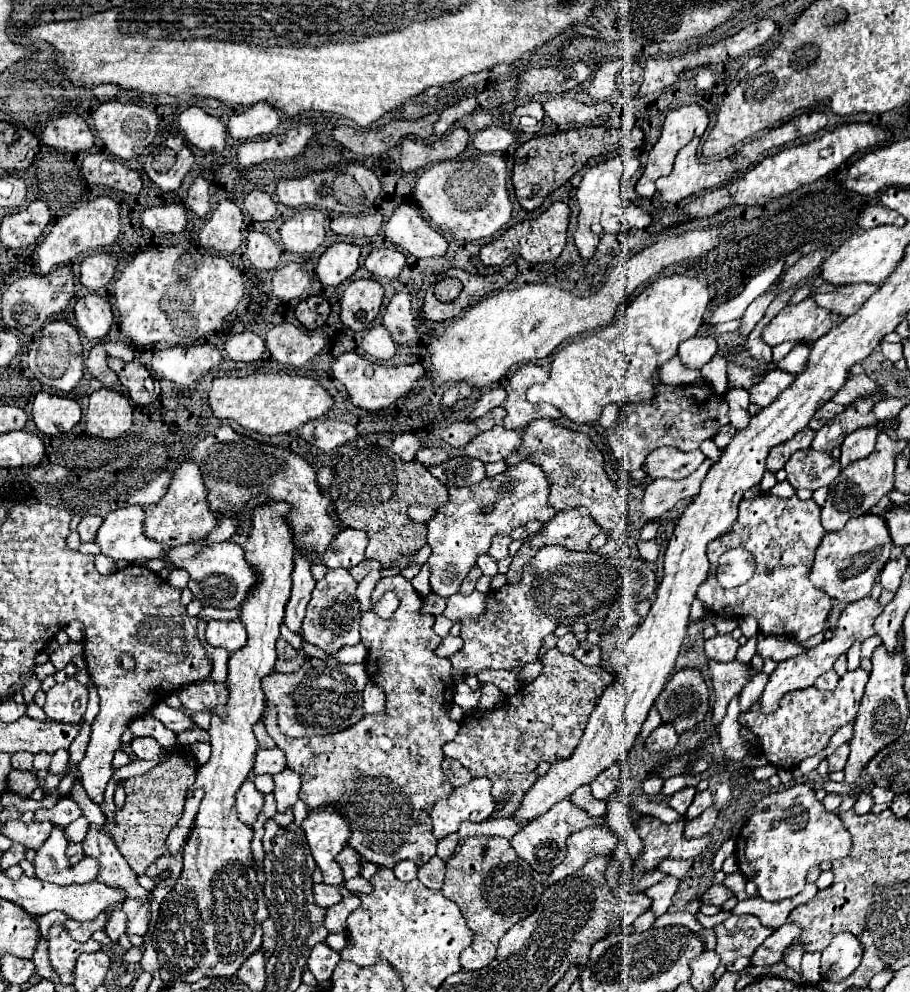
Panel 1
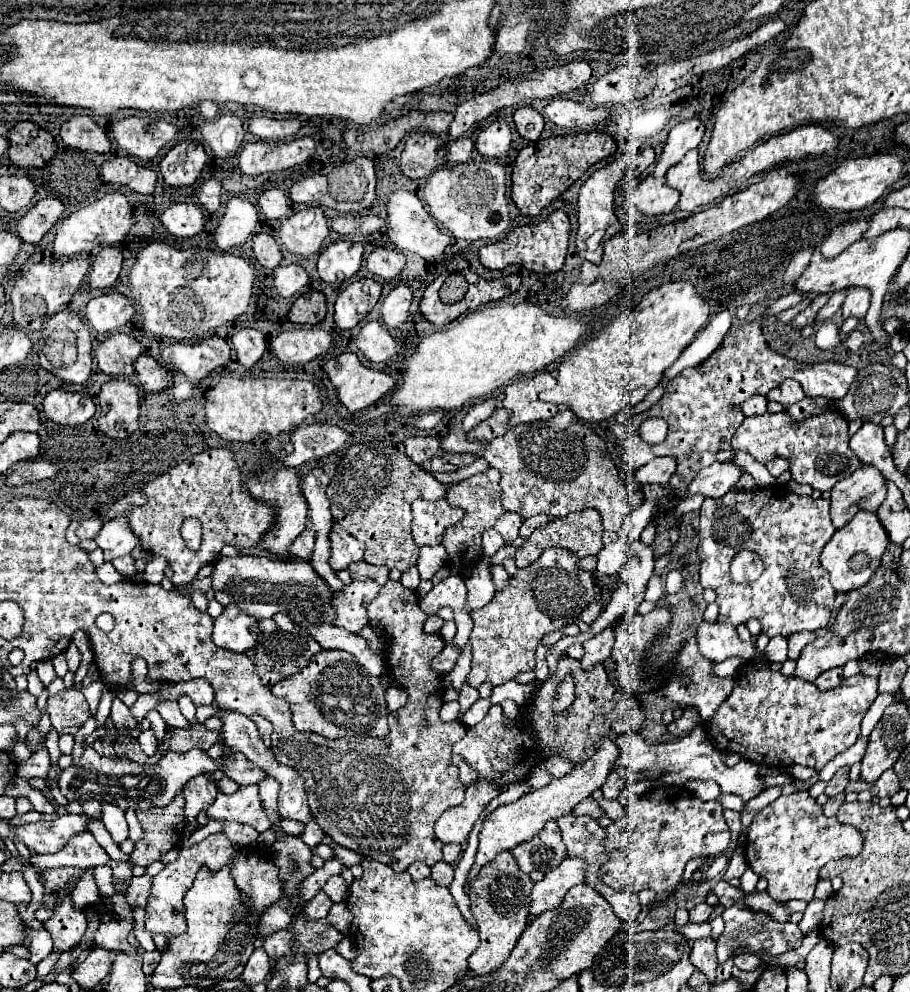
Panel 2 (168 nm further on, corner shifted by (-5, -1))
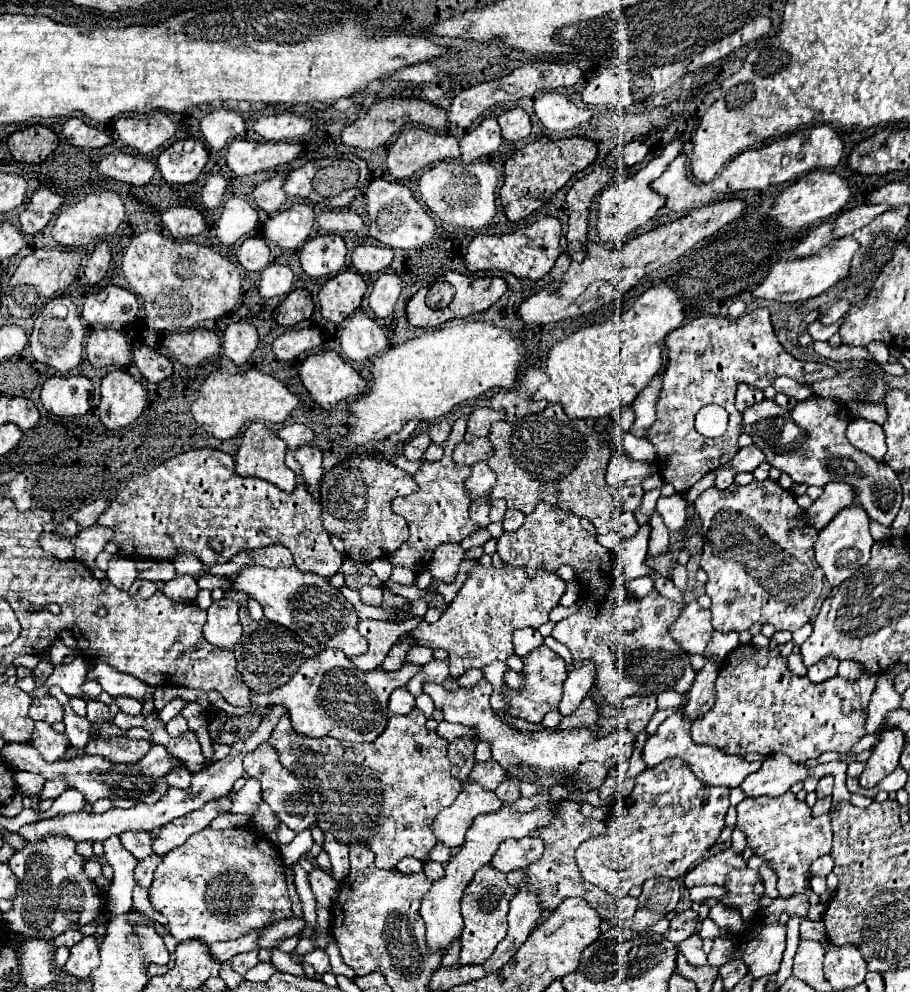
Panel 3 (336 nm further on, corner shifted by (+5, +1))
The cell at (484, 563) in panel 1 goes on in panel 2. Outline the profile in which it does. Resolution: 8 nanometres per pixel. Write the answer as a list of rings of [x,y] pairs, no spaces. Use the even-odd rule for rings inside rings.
[[[496,529],[484,531],[484,535],[482,535],[482,547],[484,547],[484,555],[486,555],[486,557],[492,557],[502,545],[504,545],[504,541],[502,541],[502,537],[496,533]]]

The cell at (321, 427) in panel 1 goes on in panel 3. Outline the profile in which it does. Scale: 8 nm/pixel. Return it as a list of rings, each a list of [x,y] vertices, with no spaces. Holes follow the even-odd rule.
[[[286,425],[278,431],[278,437],[284,439],[290,449],[300,447],[300,443],[312,443],[314,441],[314,433],[306,425]]]

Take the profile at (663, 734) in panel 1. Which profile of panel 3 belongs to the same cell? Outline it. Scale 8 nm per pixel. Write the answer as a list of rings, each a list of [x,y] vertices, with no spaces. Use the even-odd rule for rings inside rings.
[[[708,661],[694,679],[694,685],[690,689],[690,701],[686,705],[686,713],[690,719],[696,719],[698,715],[708,713],[714,707],[716,701],[716,677],[720,673],[720,665],[716,661]]]

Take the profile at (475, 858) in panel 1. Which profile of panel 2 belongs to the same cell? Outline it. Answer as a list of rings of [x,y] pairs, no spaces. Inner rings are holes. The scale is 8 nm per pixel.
[[[500,851],[496,859],[486,863],[480,869],[478,877],[470,883],[470,887],[466,889],[466,895],[470,899],[470,909],[478,923],[480,941],[482,941],[480,947],[468,959],[470,975],[494,973],[510,957],[522,929],[526,929],[528,925],[532,887],[534,887],[534,881],[530,879],[530,875],[520,871],[510,851]]]

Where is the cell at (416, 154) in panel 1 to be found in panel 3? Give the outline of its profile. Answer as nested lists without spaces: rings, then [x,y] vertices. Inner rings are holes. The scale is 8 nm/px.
[[[422,127],[402,131],[388,151],[388,171],[396,179],[412,177],[416,171],[444,161],[460,157],[458,139],[452,135],[434,135]]]

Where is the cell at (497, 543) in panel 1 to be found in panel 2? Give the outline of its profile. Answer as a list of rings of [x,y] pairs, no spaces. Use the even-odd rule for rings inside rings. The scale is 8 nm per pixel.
[[[506,513],[506,517],[500,517],[498,519],[498,525],[494,527],[502,537],[504,537],[504,543],[510,545],[516,537],[518,537],[518,529],[520,529],[520,515],[516,513]]]

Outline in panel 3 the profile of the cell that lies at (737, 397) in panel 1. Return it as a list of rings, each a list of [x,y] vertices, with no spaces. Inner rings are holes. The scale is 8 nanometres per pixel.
[[[740,385],[740,387],[738,387],[738,395],[736,395],[736,407],[738,407],[740,411],[744,411],[744,409],[760,403],[762,399],[764,399],[764,395],[762,395],[760,389],[752,389],[752,387]]]

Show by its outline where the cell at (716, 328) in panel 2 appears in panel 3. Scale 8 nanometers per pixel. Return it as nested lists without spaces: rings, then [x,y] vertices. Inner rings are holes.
[[[662,371],[656,375],[656,379],[652,379],[652,383],[632,403],[636,421],[630,429],[630,433],[636,437],[644,437],[648,427],[656,421],[656,395],[660,391],[660,379],[662,379]]]

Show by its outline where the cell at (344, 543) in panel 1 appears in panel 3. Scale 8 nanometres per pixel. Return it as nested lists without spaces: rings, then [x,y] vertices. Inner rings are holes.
[[[190,449],[182,455],[164,461],[162,465],[150,469],[144,475],[136,475],[106,507],[106,515],[102,513],[98,517],[98,525],[110,527],[114,531],[110,541],[116,543],[120,553],[130,559],[172,561],[174,555],[182,551],[192,551],[200,557],[204,565],[212,565],[212,563],[228,563],[240,551],[280,543],[288,547],[294,557],[294,565],[302,573],[332,577],[338,573],[342,565],[340,553],[334,549],[334,545],[330,543],[330,535],[322,527],[320,503],[306,489],[304,483],[298,483],[292,493],[286,493],[264,479],[242,477],[234,471],[234,457],[218,449]],[[210,539],[220,539],[224,543],[224,551],[214,553],[208,547]]]

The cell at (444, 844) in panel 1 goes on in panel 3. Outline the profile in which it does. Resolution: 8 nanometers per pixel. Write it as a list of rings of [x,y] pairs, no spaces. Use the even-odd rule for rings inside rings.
[[[436,843],[428,855],[428,861],[438,861],[438,863],[446,863],[450,859],[450,849],[444,843]]]

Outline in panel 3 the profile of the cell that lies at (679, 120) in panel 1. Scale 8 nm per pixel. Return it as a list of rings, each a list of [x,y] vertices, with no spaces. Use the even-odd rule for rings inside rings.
[[[674,139],[672,143],[668,143],[662,149],[662,153],[654,161],[650,161],[644,169],[640,169],[636,175],[632,175],[632,179],[614,183],[602,191],[602,195],[598,199],[598,219],[596,219],[596,231],[598,231],[598,237],[602,243],[606,243],[606,245],[624,243],[628,239],[628,235],[632,235],[640,225],[644,225],[648,219],[652,219],[656,215],[656,211],[664,205],[666,199],[662,195],[654,193],[650,189],[650,183],[666,171],[668,163],[674,157],[678,157],[680,151],[682,151],[682,143],[678,139]]]

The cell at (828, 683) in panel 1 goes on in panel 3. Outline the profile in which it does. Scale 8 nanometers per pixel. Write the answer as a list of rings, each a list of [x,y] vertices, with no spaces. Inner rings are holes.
[[[828,655],[808,669],[808,679],[814,683],[822,683],[838,673],[838,665],[840,665],[840,659],[834,655]]]

